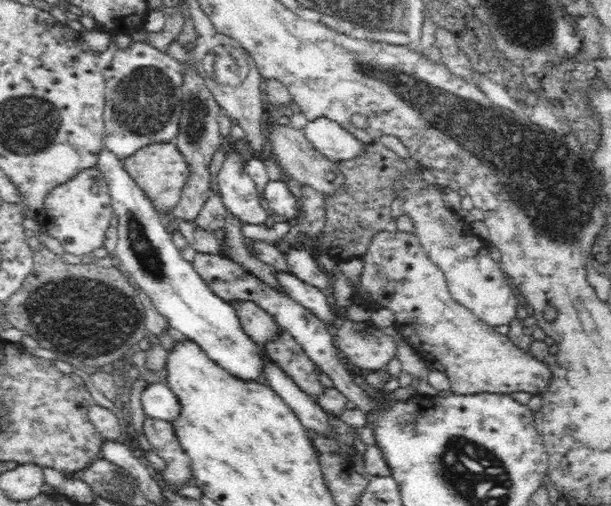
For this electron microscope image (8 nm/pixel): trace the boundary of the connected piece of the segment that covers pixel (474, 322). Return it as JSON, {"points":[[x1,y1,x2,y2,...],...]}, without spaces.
{"points":[[396,229,382,230,371,239,369,248,361,258,364,261,364,266,362,266,358,282,351,282,347,278,354,290,354,302,362,304,369,310,379,308,391,310,396,320,395,327,401,332,402,338,409,338,409,340,415,338,414,343,406,345,416,348,417,352,420,350,428,352,436,360,436,363,443,364,448,370,446,375,449,378,453,394,530,392,532,395,538,395,548,388,550,368,544,362,520,352,507,336,496,332,494,327,490,327,463,304,456,302,448,290,444,273,432,260,428,259,427,252,420,245,416,235]]}

